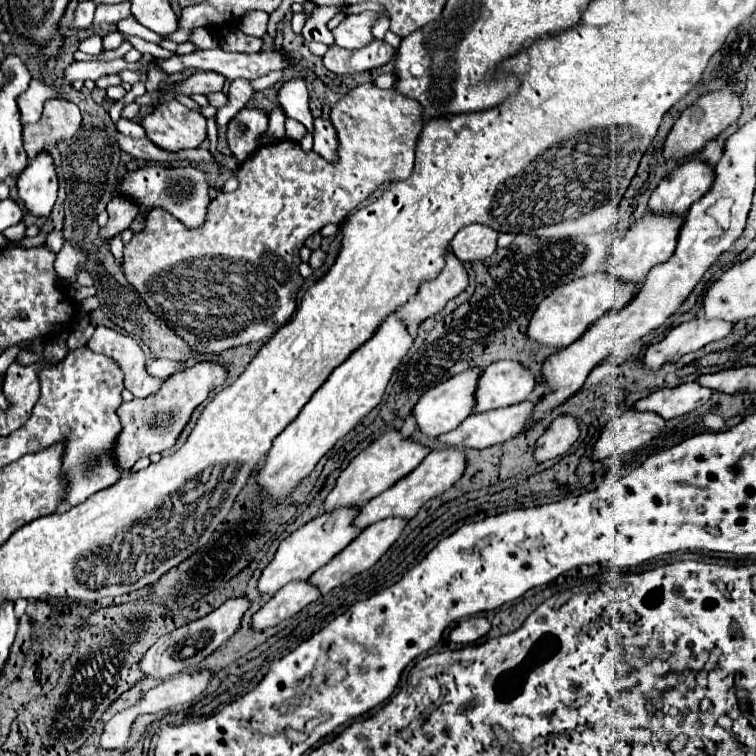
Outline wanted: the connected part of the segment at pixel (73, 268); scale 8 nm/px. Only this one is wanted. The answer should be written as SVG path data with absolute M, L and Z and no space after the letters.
M68 242L68 244L64 244L64 248L60 250L60 254L56 256L54 266L56 266L56 272L60 274L60 278L70 278L70 280L74 280L74 276L76 276L76 272L78 272L78 266L80 266L82 262L84 262L82 252Z

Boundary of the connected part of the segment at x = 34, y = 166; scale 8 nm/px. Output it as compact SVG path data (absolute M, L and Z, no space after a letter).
M40 152L36 158L32 158L28 168L20 174L16 186L22 206L32 216L50 216L58 192L58 180L52 158L46 152Z

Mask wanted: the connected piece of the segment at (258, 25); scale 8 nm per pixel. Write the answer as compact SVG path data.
M252 10L252 12L246 12L246 14L238 20L236 26L238 26L244 34L262 38L262 36L266 34L266 24L268 24L268 14L262 12L262 10Z

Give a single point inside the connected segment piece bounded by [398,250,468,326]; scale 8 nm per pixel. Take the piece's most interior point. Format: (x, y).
(433, 294)

